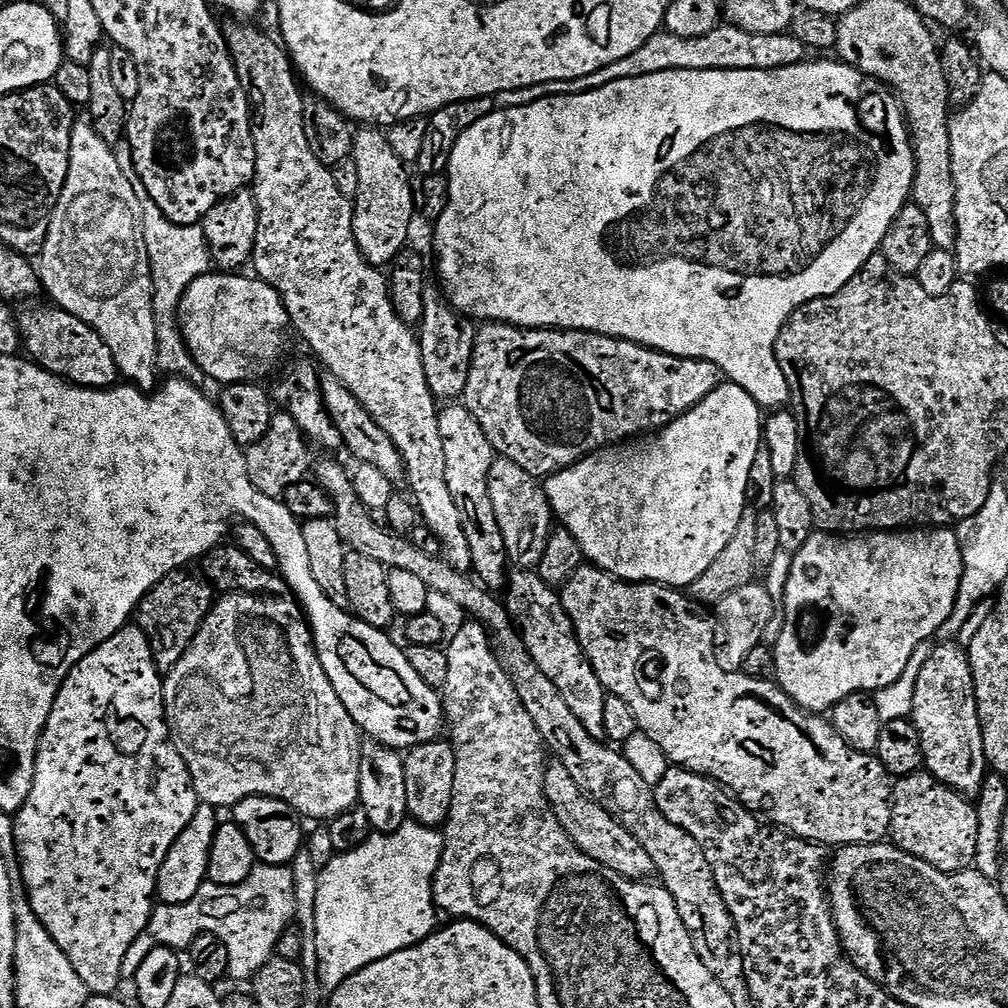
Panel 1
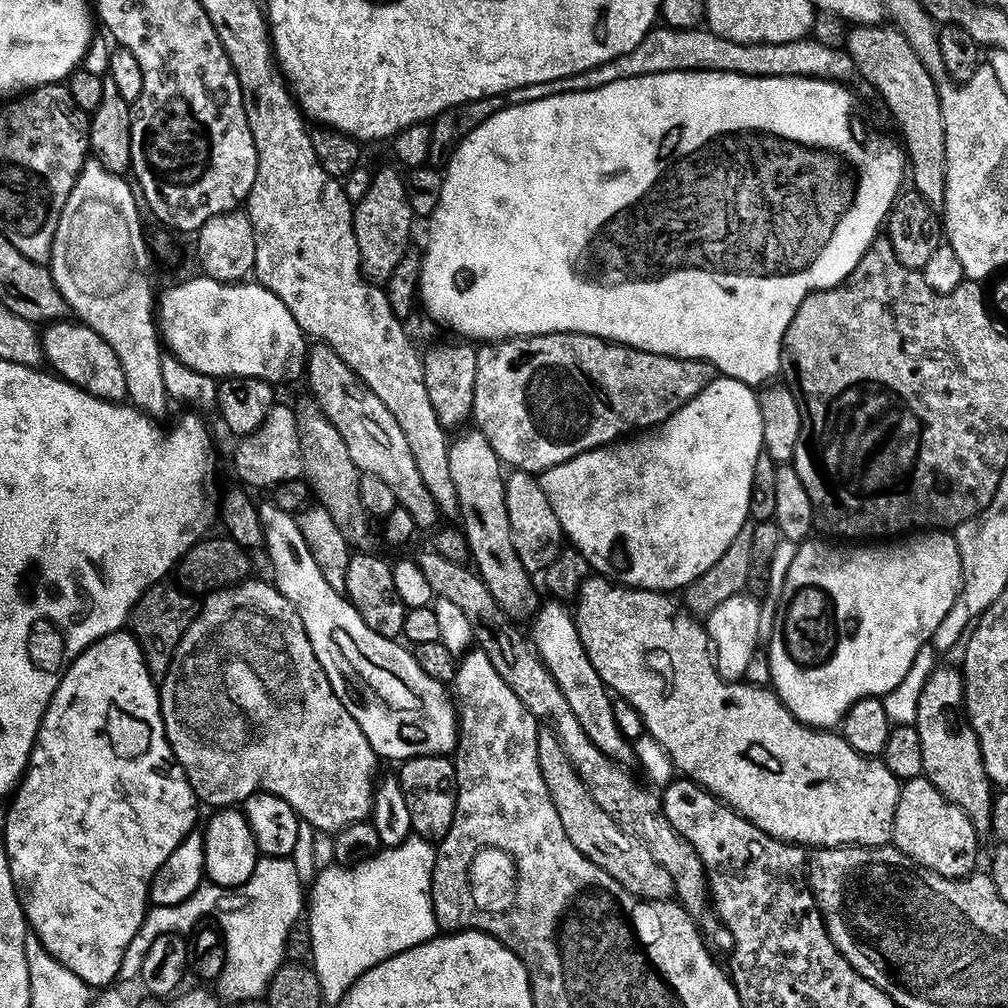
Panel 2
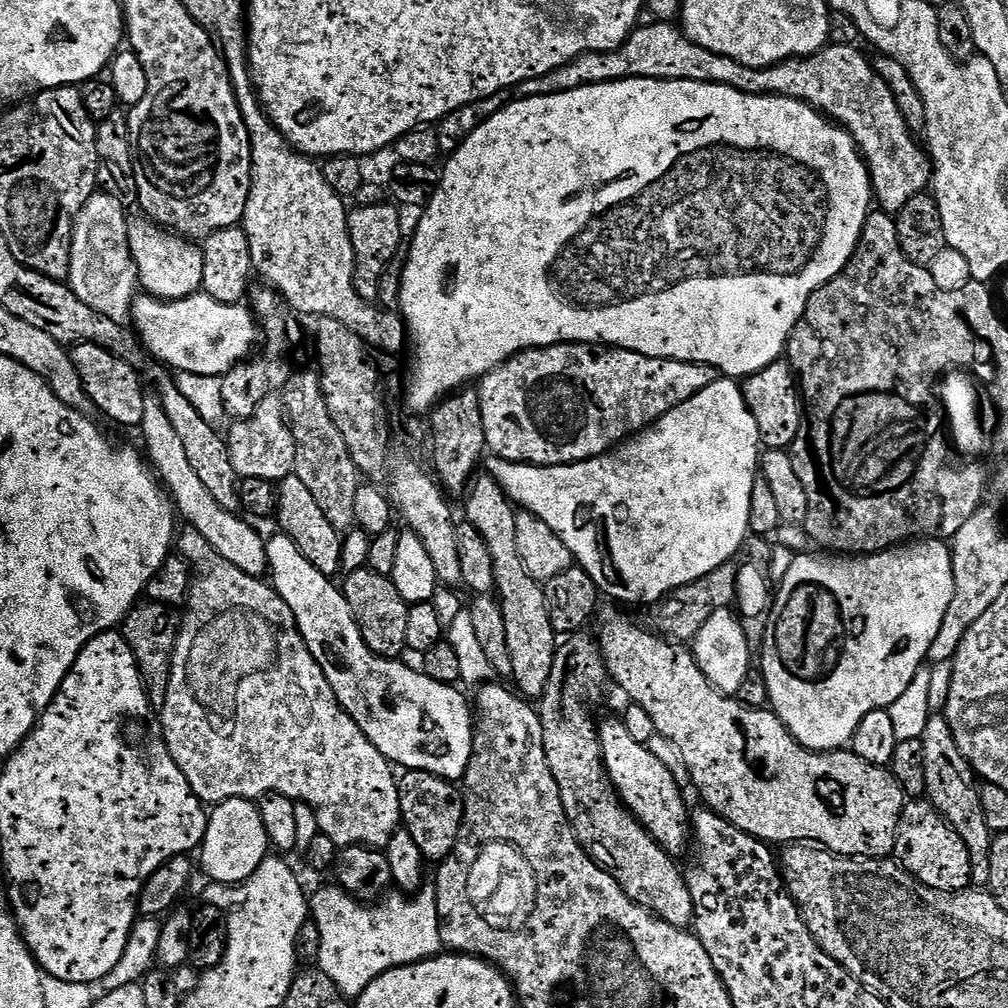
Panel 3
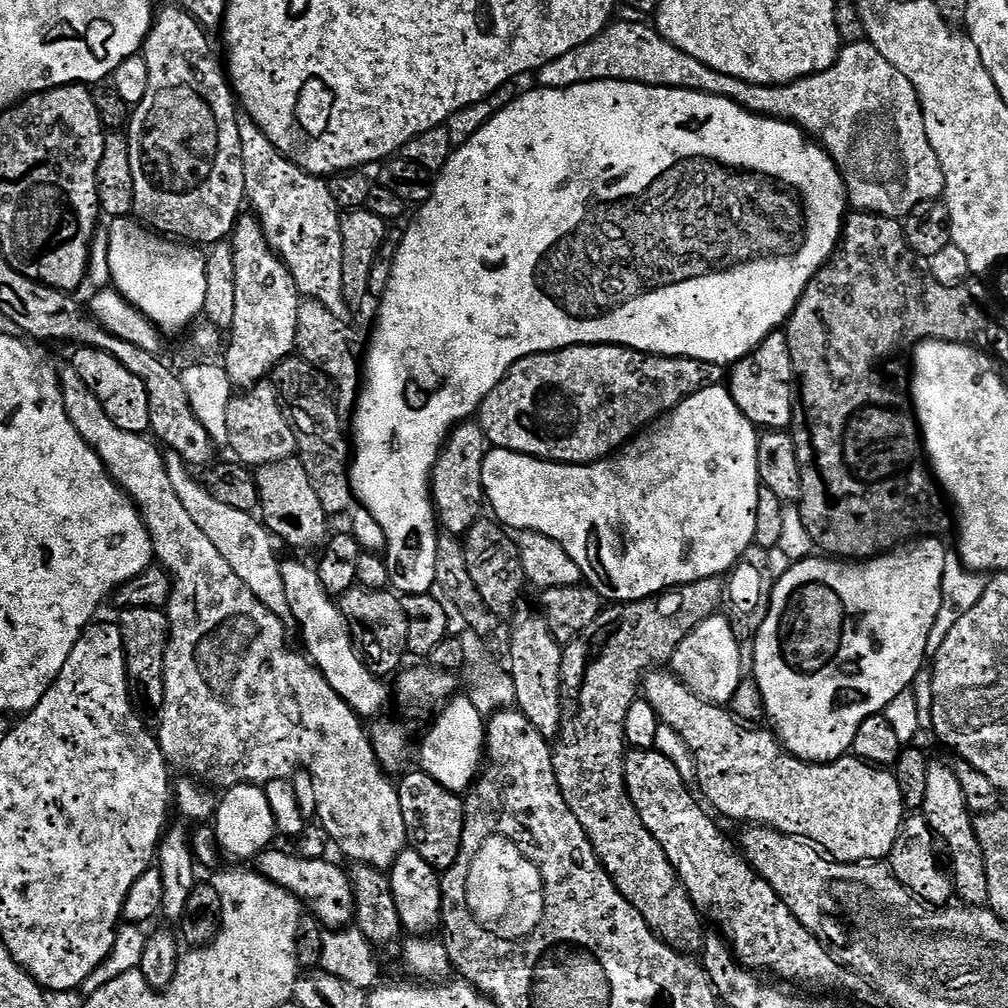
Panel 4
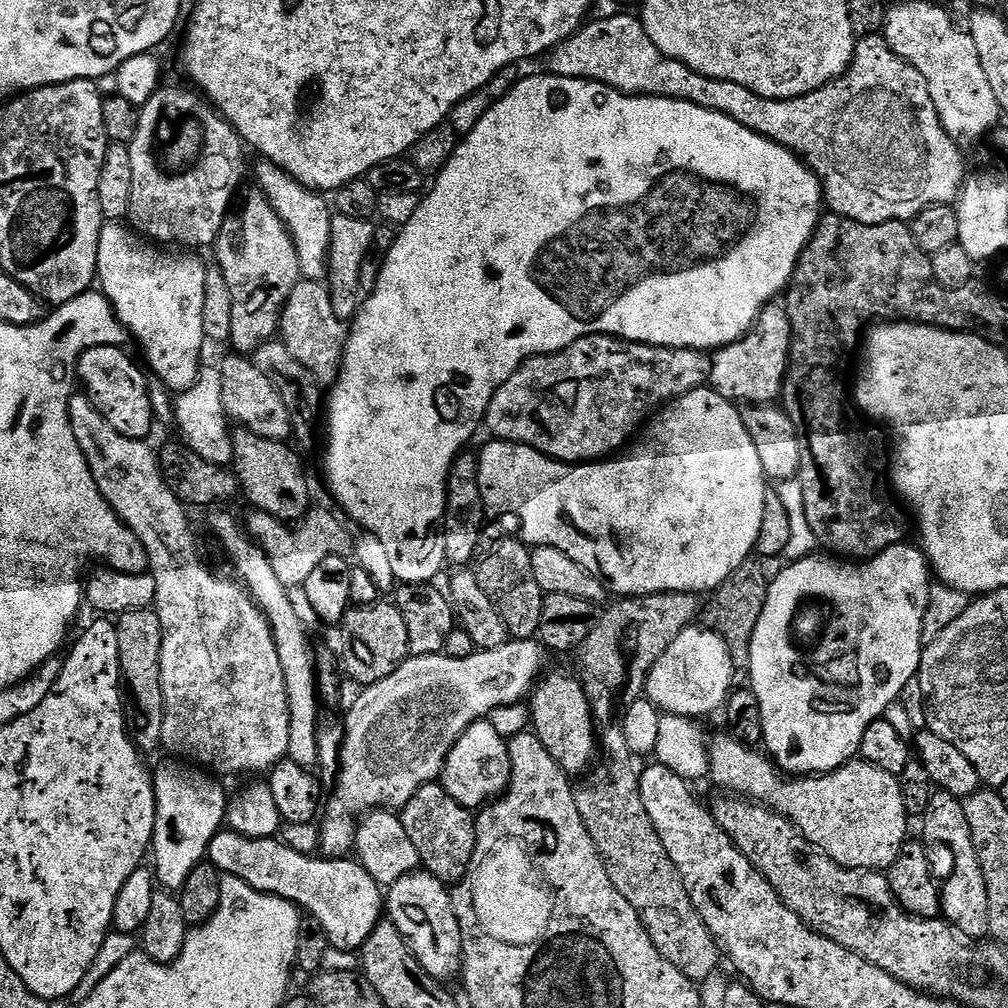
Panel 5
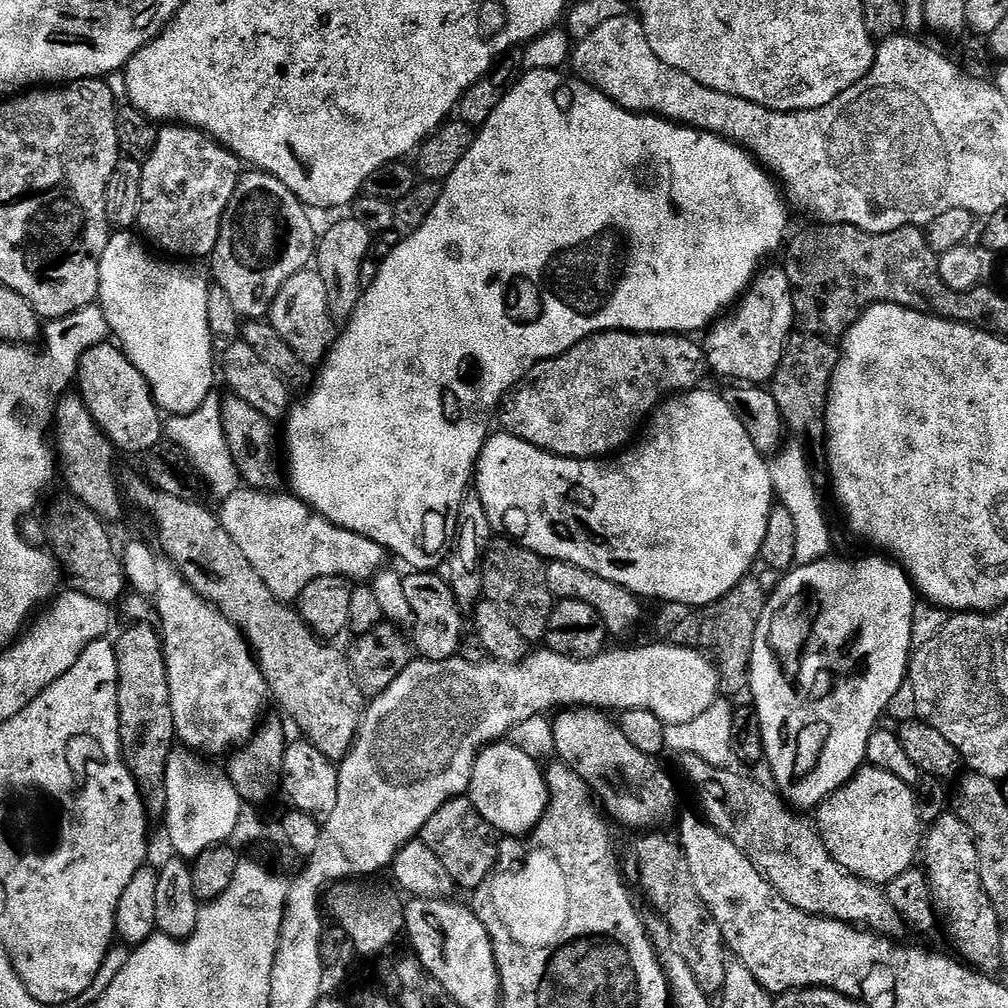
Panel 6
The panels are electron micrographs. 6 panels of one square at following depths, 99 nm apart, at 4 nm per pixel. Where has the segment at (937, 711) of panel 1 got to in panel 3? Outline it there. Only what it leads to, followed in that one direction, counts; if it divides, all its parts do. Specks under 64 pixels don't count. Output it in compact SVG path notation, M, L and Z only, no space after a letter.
M942 714L929 716L926 730L920 735L922 751L926 757L926 798L942 814L944 821L950 825L966 842L966 850L970 850L970 870L972 884L976 886L990 885L990 850L994 834L990 826L986 826L986 814L982 814L982 798L980 784L972 763L958 750L958 742L954 742L948 719Z

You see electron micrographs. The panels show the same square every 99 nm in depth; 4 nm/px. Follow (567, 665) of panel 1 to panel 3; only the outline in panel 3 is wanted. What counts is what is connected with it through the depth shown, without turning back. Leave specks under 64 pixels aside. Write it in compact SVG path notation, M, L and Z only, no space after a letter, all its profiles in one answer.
M623 719L599 721L598 735L600 738L600 759L604 762L604 770L607 779L611 780L613 787L624 808L631 812L637 822L661 845L661 847L673 858L680 858L684 847L690 844L690 808L684 805L685 793L674 782L674 776L648 748L647 744L636 742L630 738Z

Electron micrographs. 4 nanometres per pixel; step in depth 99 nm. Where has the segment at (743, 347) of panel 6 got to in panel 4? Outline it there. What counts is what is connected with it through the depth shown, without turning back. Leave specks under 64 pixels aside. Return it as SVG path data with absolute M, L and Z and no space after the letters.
M780 330L772 332L748 357L731 365L726 387L734 398L734 406L738 406L738 410L742 410L745 418L756 425L757 429L791 429L798 396L794 391L792 359L787 335Z

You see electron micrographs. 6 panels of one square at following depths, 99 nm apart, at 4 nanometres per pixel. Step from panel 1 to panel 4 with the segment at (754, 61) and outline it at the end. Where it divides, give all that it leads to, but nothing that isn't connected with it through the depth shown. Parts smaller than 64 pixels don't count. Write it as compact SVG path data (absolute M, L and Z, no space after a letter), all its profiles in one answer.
M613 22L590 42L574 46L570 54L562 54L562 58L554 58L554 62L542 66L538 79L541 88L569 88L585 84L588 80L625 80L646 86L685 88L725 96L757 116L774 116L777 120L787 120L804 129L809 137L818 138L822 147L832 155L832 161L844 175L848 203L858 212L905 218L920 203L939 201L944 195L942 166L938 162L934 146L930 146L930 138L926 138L926 122L920 109L920 99L910 78L894 70L894 66L890 66L890 62L878 54L875 46L867 42L844 44L840 56L825 72L796 80L793 84L751 84L730 78L730 74L710 70L710 66L698 62L698 58L690 58L686 50L678 50L678 46L657 32L655 27Z

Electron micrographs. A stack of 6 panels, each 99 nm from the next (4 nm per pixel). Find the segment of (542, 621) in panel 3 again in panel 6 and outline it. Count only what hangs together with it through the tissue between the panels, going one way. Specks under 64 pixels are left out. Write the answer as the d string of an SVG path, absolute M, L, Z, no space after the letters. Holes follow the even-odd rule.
M568 706L557 711L552 720L555 755L559 763L582 778L597 797L600 795L604 799L607 815L612 815L622 827L663 829L663 824L672 816L672 808L668 805L672 800L672 780L664 772L648 772L653 761L647 754L636 750L626 740L626 734L622 734L617 721L608 716L611 715L607 711L583 706ZM612 772L625 772L628 776L615 784Z

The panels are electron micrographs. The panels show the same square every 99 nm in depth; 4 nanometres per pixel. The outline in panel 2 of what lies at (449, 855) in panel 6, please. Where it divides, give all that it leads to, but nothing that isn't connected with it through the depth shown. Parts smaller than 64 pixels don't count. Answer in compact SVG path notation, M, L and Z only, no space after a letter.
M427 756L403 761L399 765L400 789L410 810L412 831L421 840L439 842L450 834L456 814L456 765L451 759Z

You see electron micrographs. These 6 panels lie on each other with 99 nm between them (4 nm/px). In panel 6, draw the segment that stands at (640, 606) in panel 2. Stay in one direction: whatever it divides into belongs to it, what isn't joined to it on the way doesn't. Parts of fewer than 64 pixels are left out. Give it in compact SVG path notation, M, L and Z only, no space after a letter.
M865 766L856 771L836 792L830 793L815 809L814 827L826 850L850 874L887 886L917 863L922 848L922 825L913 789L894 774Z

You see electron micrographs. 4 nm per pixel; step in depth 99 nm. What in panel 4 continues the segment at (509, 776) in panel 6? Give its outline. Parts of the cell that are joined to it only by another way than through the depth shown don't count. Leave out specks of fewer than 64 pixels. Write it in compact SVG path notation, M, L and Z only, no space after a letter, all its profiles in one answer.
M464 696L453 699L445 708L448 709L437 718L432 733L429 734L420 750L421 764L419 765L446 790L464 794L476 783L482 771L482 761L486 756L486 717L477 710L472 699Z

